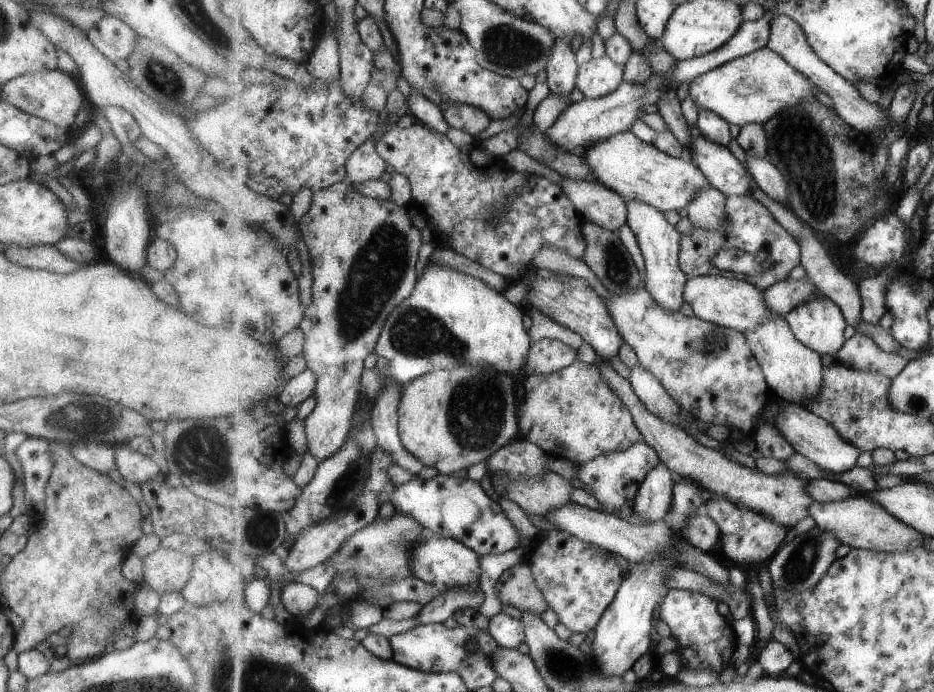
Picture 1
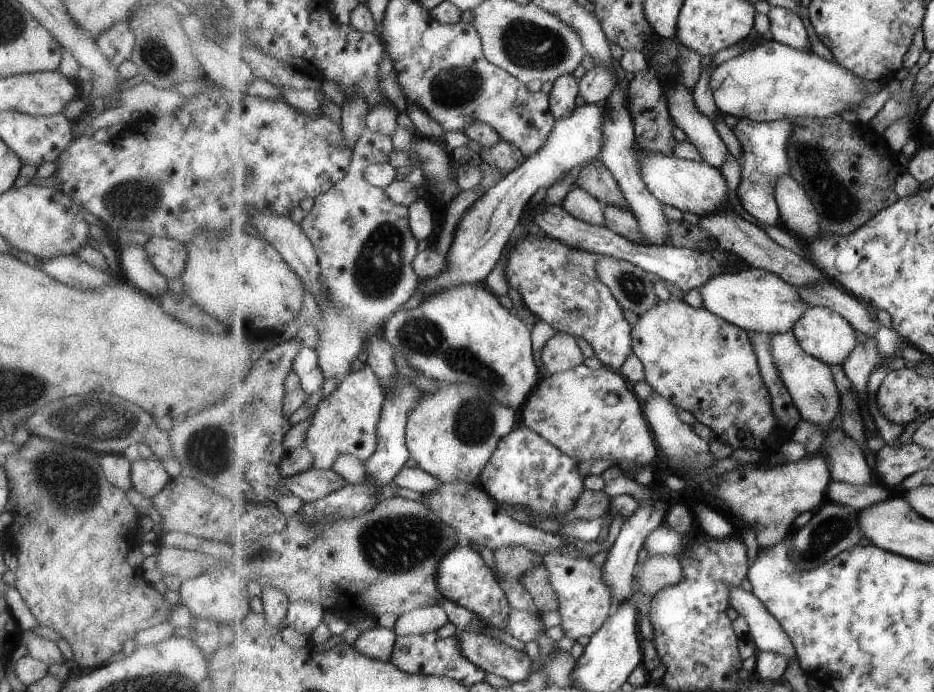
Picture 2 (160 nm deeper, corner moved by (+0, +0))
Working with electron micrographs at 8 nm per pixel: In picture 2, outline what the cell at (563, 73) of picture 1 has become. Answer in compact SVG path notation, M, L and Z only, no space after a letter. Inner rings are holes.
M573 75L560 78L553 86L550 96L550 107L556 119L566 119L573 116L577 108L577 98L580 95L580 83Z

